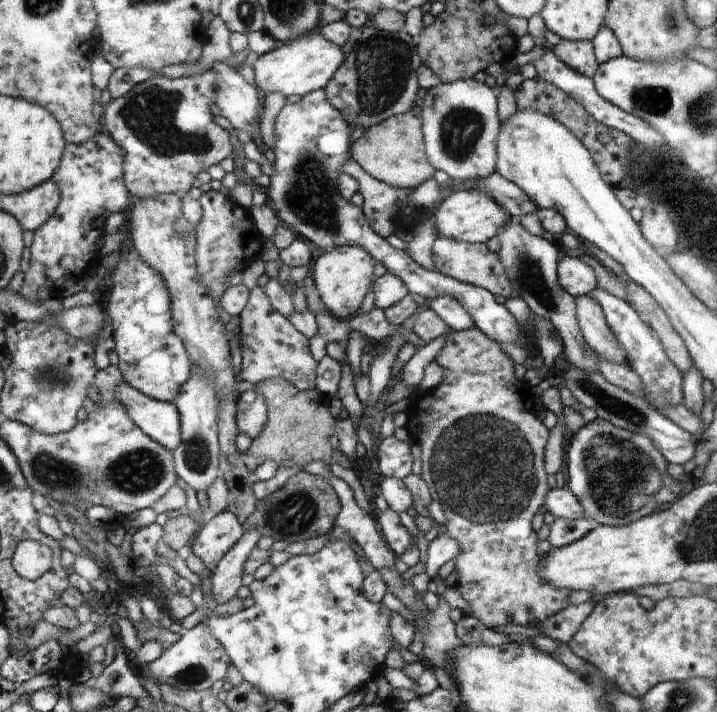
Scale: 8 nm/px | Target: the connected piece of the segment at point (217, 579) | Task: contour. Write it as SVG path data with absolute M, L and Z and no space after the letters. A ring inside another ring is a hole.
M246 530L246 536L221 558L220 564L211 573L209 578L212 597L218 604L236 597L238 589L242 586L242 576L245 574L245 560L248 554L256 548L260 538L258 530Z

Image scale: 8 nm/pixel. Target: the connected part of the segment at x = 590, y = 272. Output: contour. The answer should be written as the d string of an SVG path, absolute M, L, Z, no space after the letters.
M564 257L557 264L557 275L562 288L570 296L581 297L599 288L597 271L582 257Z

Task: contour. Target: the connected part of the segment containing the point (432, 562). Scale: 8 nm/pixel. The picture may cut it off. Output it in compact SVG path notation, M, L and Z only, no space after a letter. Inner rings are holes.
M447 532L440 534L438 538L429 542L428 552L425 562L426 574L430 580L438 580L438 570L448 562L461 554L461 545L457 539L452 538Z

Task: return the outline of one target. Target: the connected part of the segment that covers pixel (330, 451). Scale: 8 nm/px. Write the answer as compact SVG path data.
M270 378L258 384L258 390L267 404L269 422L264 430L243 454L246 468L254 472L262 462L274 460L280 464L286 460L294 464L322 462L322 464L340 464L351 468L353 462L338 448L333 448L329 439L334 435L334 426L339 416L333 416L329 409L329 401L318 389L301 391L286 378Z

